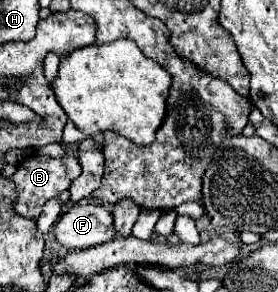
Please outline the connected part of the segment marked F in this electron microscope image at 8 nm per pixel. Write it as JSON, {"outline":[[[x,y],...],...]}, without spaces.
{"outline":[[[72,204],[52,226],[54,238],[68,250],[84,250],[116,238],[112,214],[104,206]]]}

